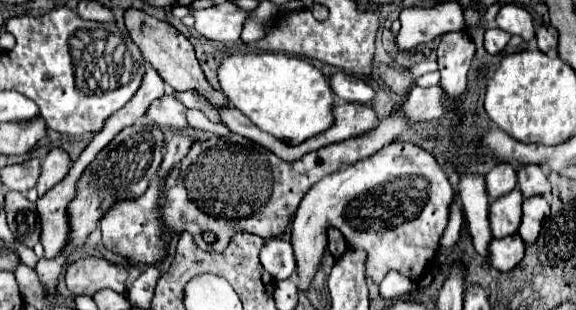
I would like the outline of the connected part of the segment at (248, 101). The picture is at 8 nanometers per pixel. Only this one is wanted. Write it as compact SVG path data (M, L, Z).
M246 53L222 61L218 79L224 95L256 127L288 145L300 145L330 129L334 95L328 79L312 63L286 53Z

